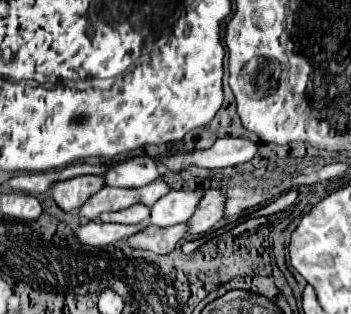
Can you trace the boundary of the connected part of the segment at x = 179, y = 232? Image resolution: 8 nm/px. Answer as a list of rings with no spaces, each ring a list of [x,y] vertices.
[[[146,225],[142,231],[130,235],[126,243],[132,249],[146,249],[158,255],[170,253],[182,239],[186,237],[186,225],[172,225],[172,227],[154,227]]]

